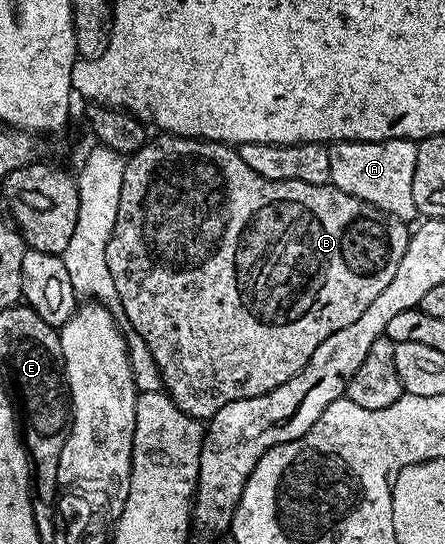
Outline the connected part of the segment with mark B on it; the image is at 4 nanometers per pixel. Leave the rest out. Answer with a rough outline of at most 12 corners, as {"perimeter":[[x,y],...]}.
{"perimeter":[[220,141],[125,162],[107,271],[208,419],[303,371],[411,229]]}

